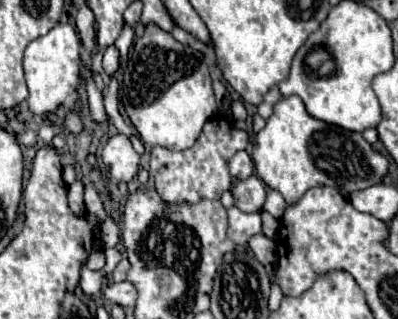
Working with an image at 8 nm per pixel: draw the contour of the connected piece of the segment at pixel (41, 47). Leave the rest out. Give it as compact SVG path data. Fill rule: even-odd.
M58 23L44 37L32 41L24 51L24 77L28 85L28 107L32 113L42 115L54 111L68 95L76 93L80 77L80 39L72 25Z

